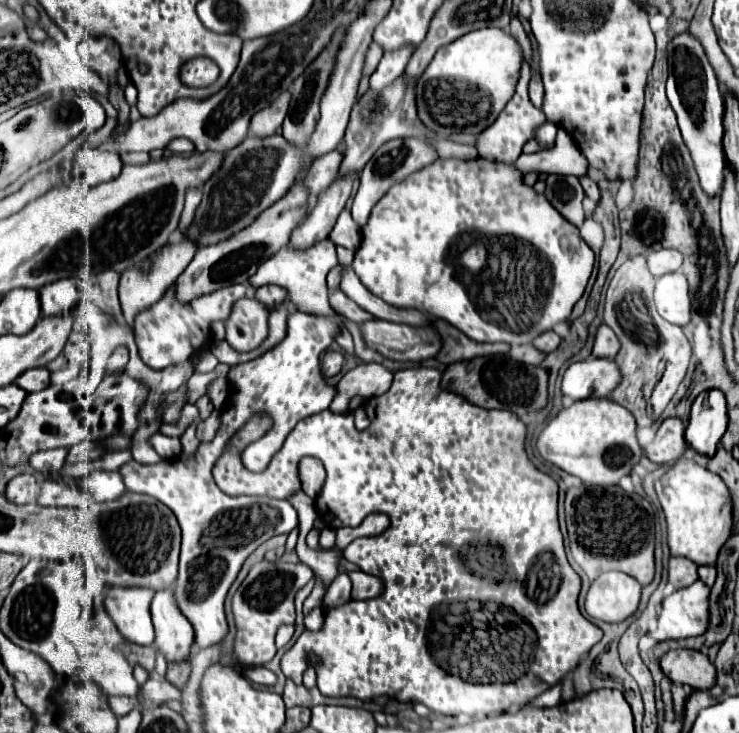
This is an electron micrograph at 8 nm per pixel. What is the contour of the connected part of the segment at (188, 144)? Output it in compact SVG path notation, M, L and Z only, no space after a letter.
M174 139L170 145L168 145L168 149L172 151L172 153L192 153L192 151L196 151L196 147L194 147L194 143L190 141L190 139Z

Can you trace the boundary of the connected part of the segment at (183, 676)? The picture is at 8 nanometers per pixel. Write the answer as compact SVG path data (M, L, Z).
M182 661L182 663L170 663L170 665L168 665L166 679L168 679L174 687L182 689L184 683L188 681L188 677L190 677L190 663L188 663L188 661Z

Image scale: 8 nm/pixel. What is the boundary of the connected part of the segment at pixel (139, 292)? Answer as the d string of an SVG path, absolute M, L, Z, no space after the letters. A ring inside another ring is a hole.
M184 239L184 241L176 243L176 245L166 245L164 249L160 249L154 255L154 263L152 263L148 275L144 275L144 273L140 273L136 269L126 271L122 275L122 279L120 279L120 289L118 289L120 291L120 305L122 305L122 309L126 313L134 313L134 315L124 315L124 321L132 323L132 319L136 317L138 311L142 311L144 307L150 307L152 303L156 303L164 295L164 291L178 279L178 275L188 267L188 263L192 261L192 257L194 257L196 251L198 251L196 243L188 243Z

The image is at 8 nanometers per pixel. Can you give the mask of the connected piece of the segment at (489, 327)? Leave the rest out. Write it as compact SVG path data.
M476 157L474 161L458 161L458 159L436 159L428 167L416 171L416 175L410 175L404 179L404 183L398 183L376 203L372 209L372 215L368 217L368 223L362 227L362 241L356 249L352 269L360 277L360 281L380 299L384 299L388 305L400 307L400 309L418 309L426 311L430 315L436 315L462 333L466 333L470 339L480 343L510 343L510 345L522 345L532 343L536 335L542 335L544 331L550 331L558 321L564 321L570 317L572 307L582 297L588 279L594 269L594 251L586 245L586 241L580 237L578 229L568 223L550 203L544 195L536 193L534 187L524 183L524 173L516 171L516 165L510 163L496 163L486 161L482 157Z

